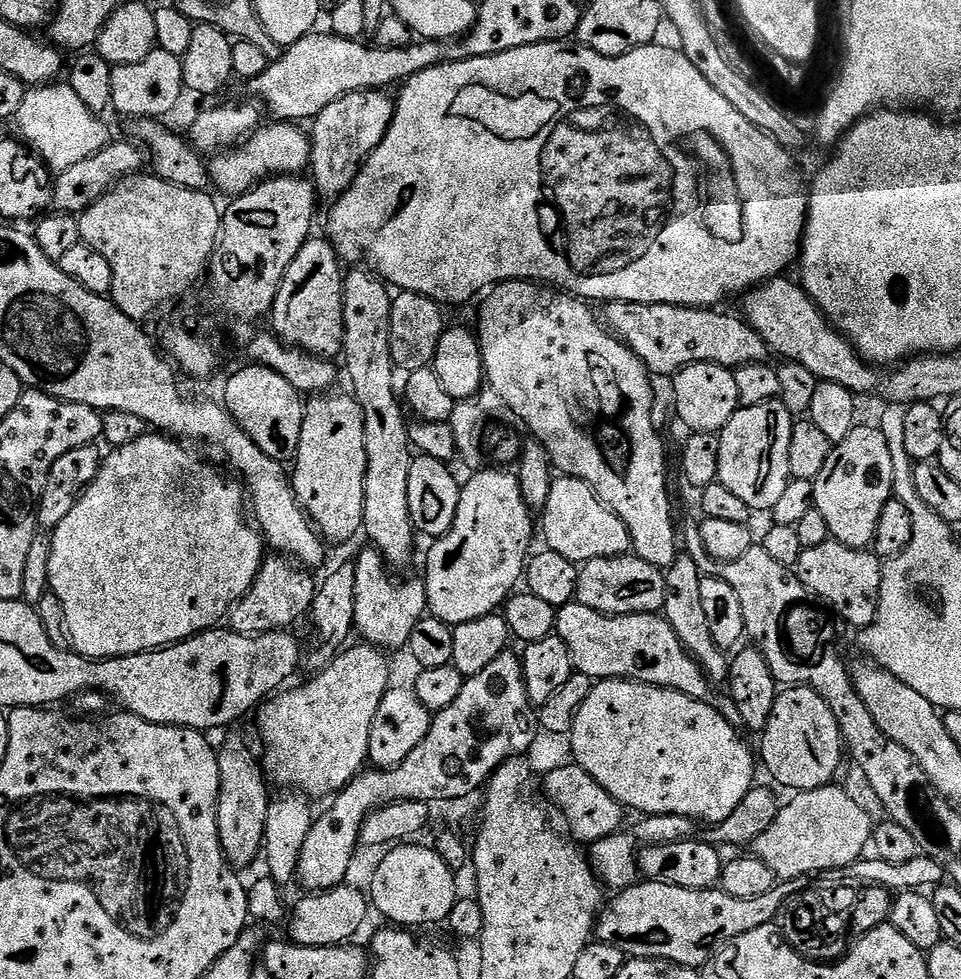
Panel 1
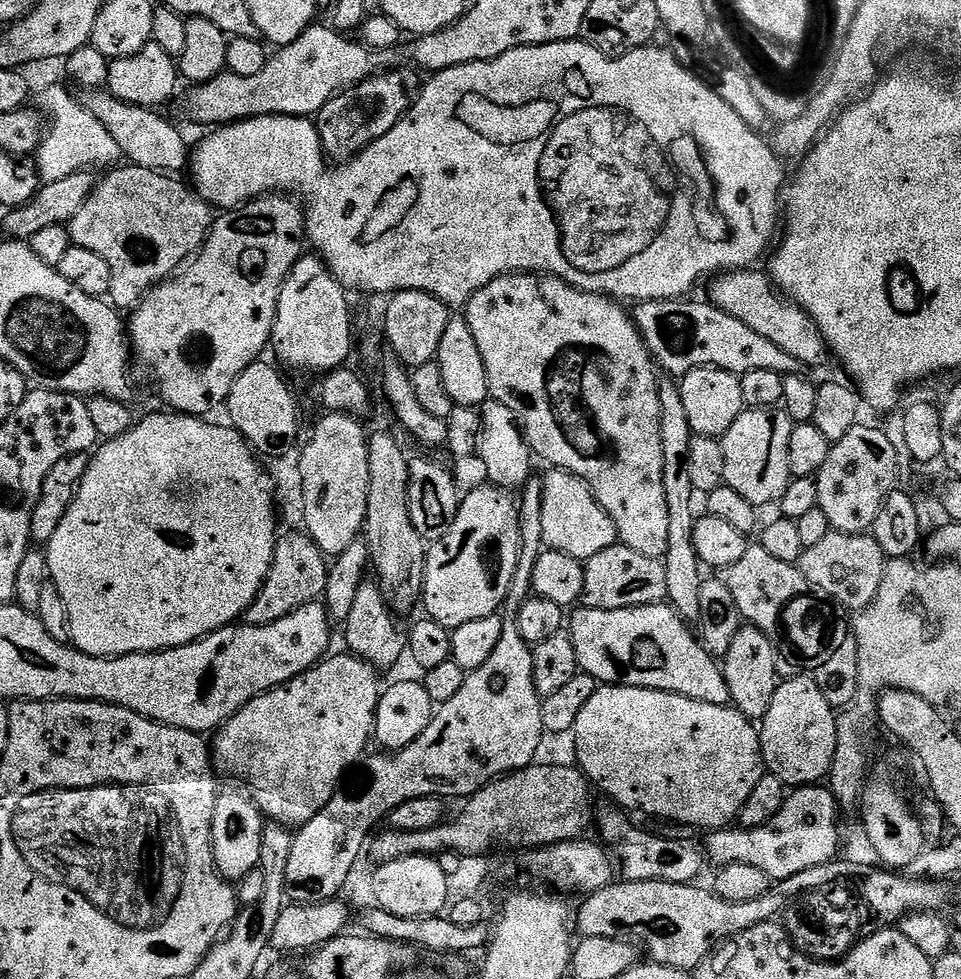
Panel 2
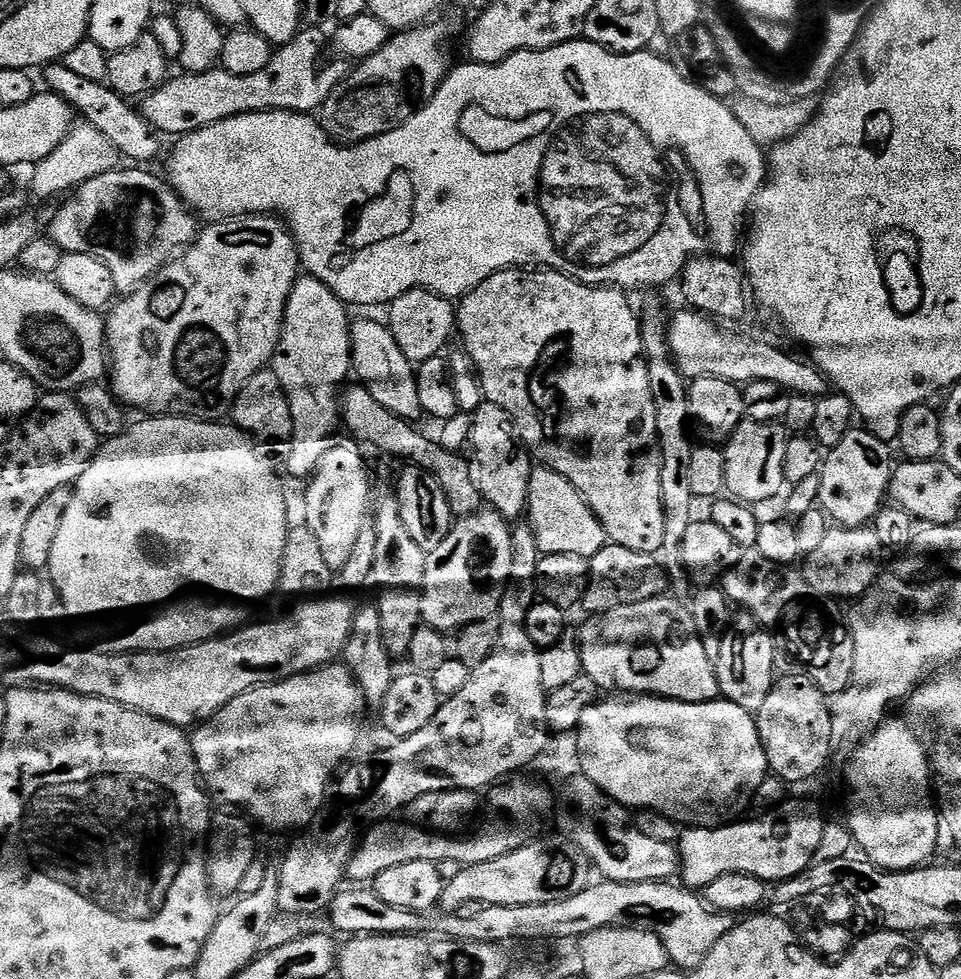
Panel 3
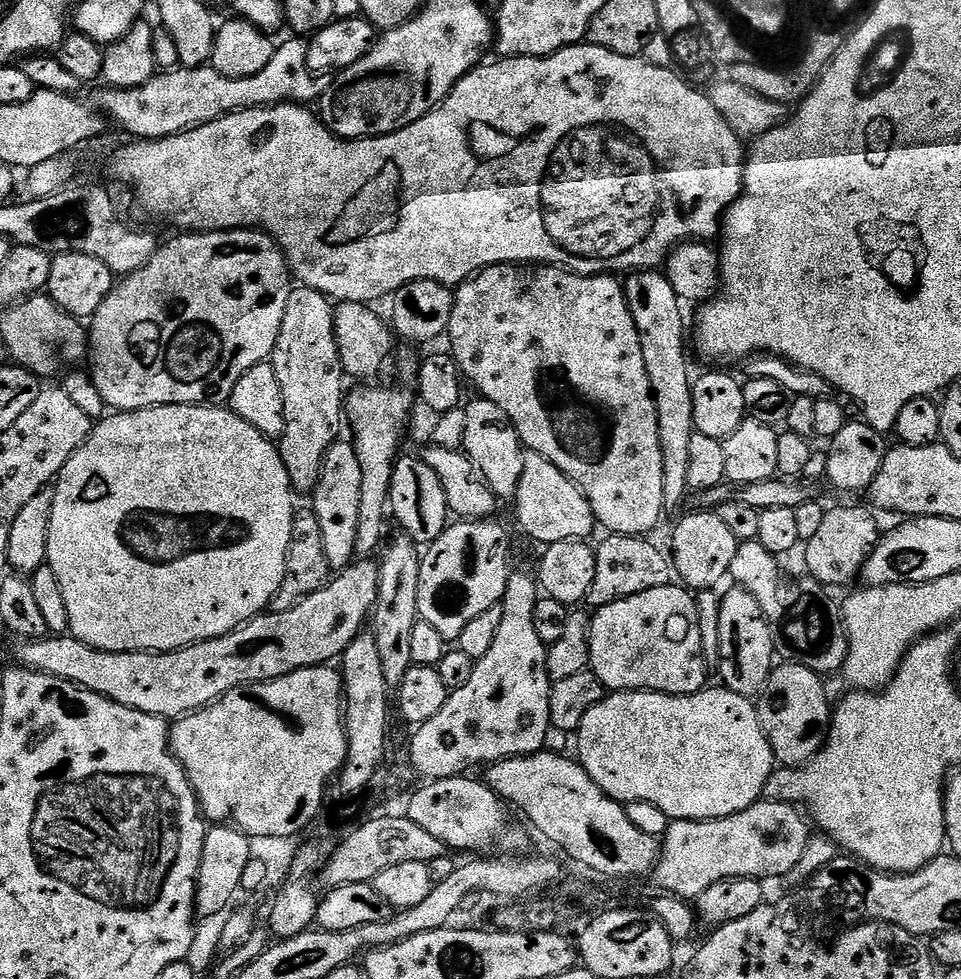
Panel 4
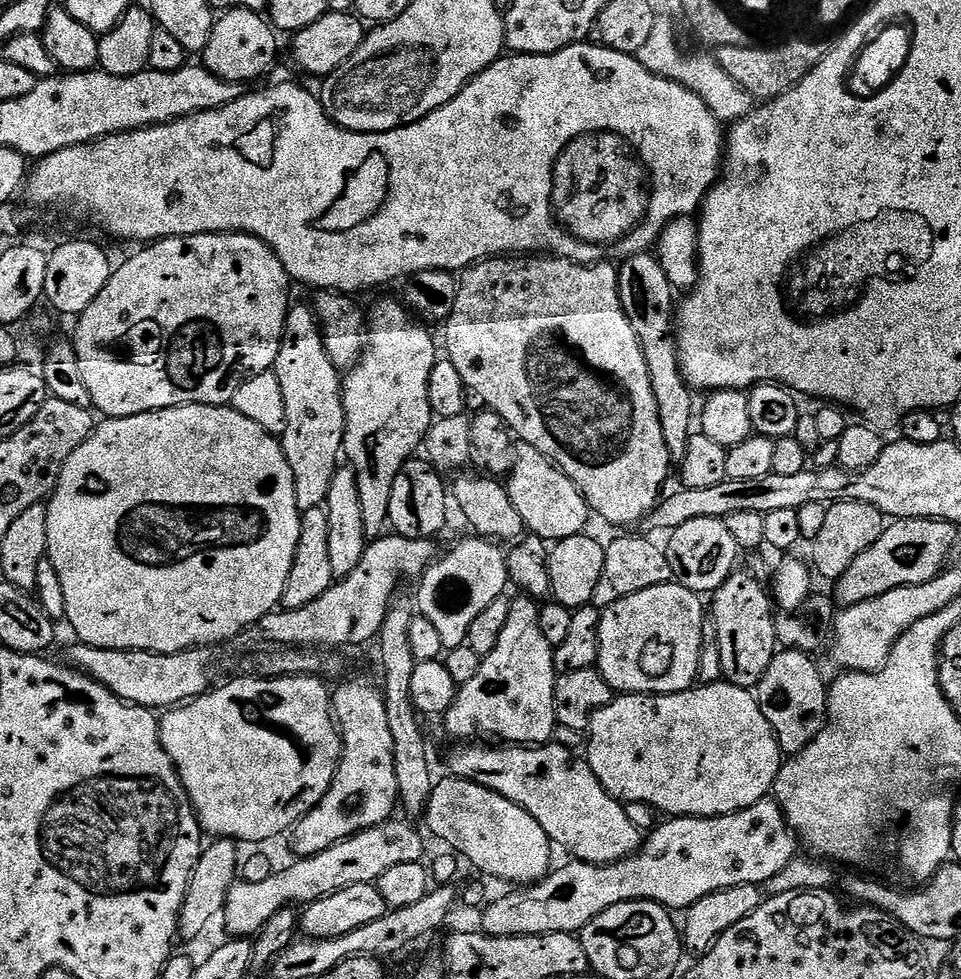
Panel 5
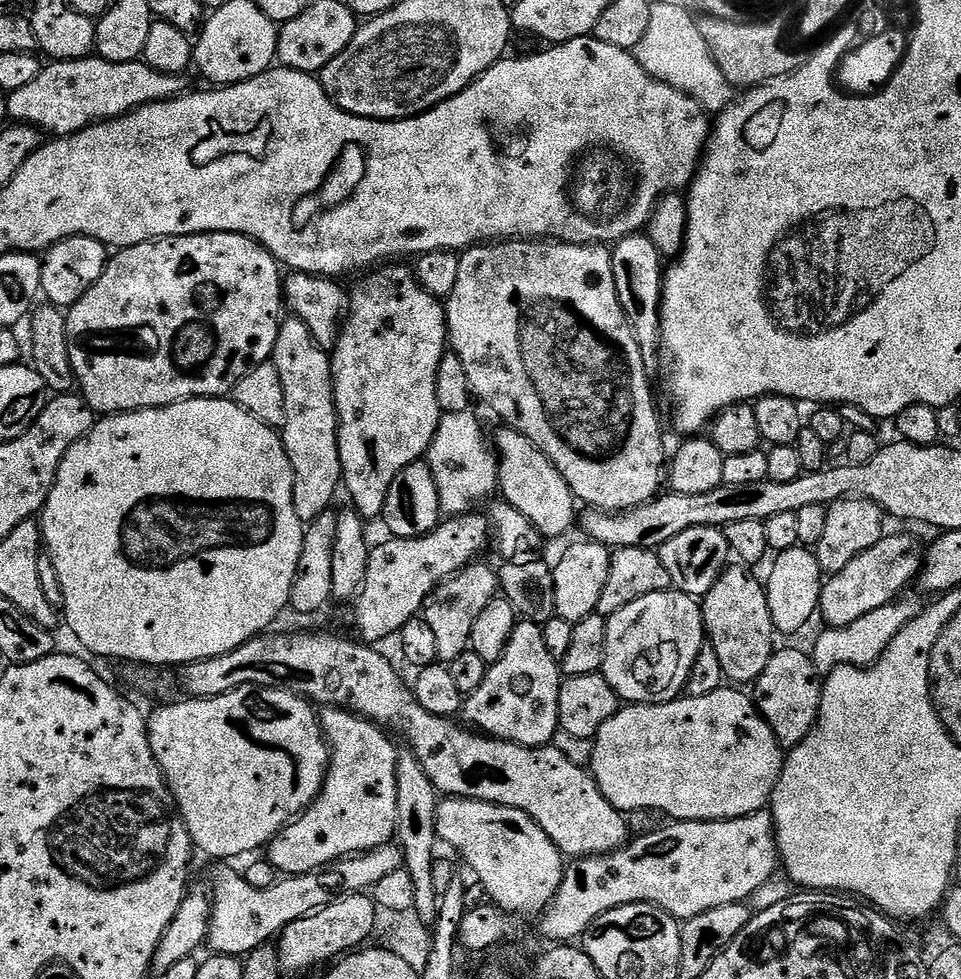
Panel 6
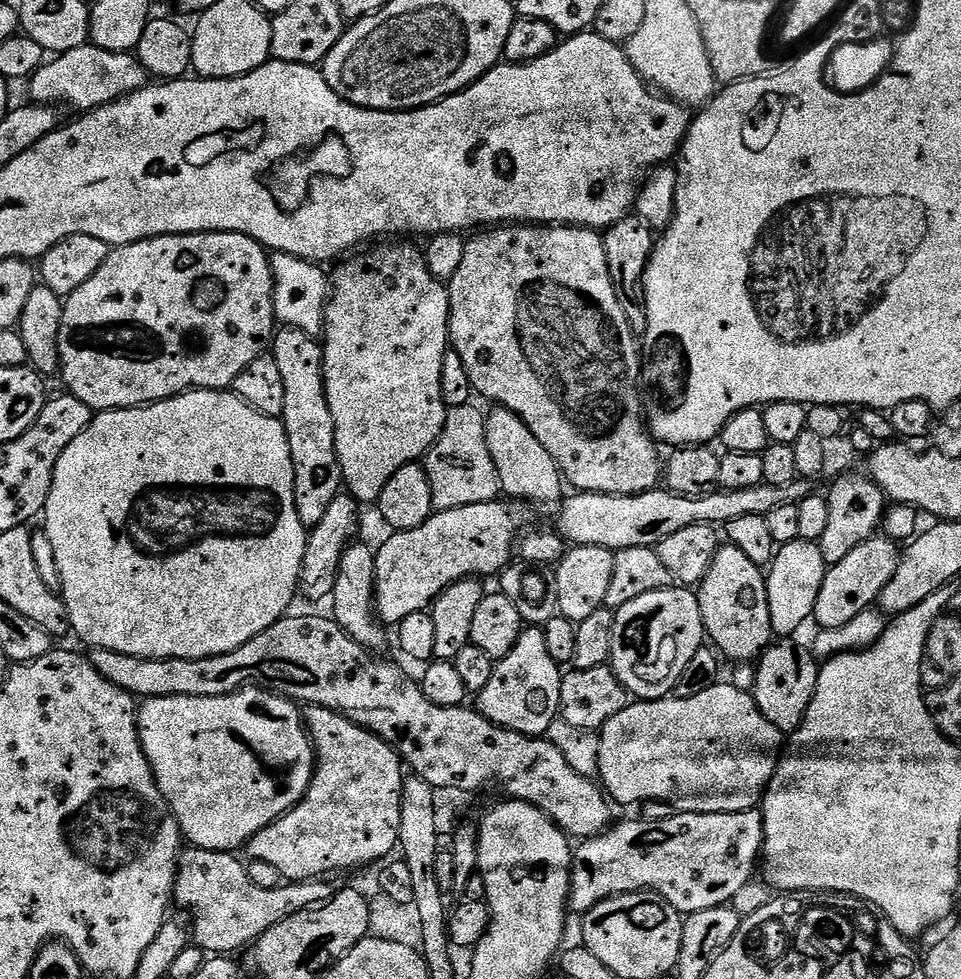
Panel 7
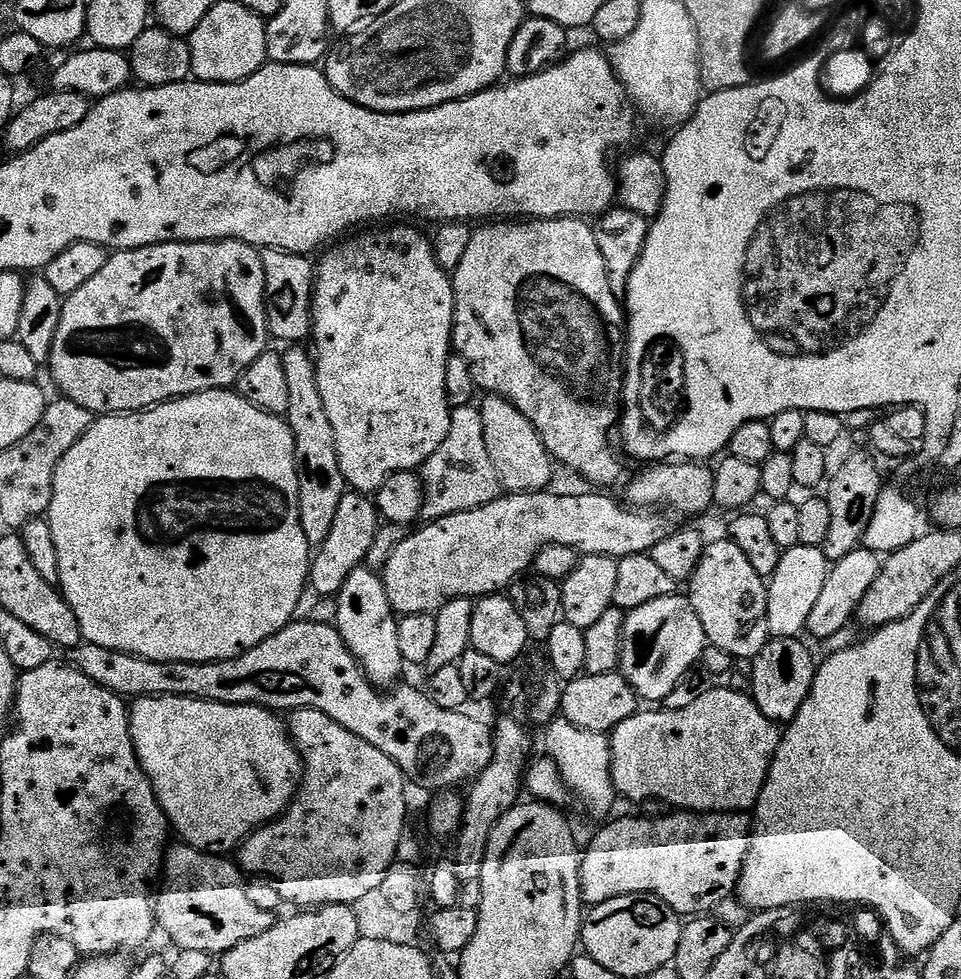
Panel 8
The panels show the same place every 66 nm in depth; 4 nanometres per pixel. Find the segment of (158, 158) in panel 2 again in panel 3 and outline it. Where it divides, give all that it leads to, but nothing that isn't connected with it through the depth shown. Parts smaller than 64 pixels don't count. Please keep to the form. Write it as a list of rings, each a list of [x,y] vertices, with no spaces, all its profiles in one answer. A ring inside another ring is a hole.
[[[63,62],[49,64],[43,69],[44,80],[47,91],[54,92],[61,96],[63,100],[71,104],[77,113],[80,112],[83,119],[98,134],[103,134],[110,141],[110,146],[114,146],[120,151],[121,157],[128,162],[148,162],[160,152],[160,140],[155,128],[149,120],[144,117],[143,111],[139,107],[131,108],[129,101],[120,93],[115,92],[107,83],[90,78],[81,78],[79,74],[74,74]]]

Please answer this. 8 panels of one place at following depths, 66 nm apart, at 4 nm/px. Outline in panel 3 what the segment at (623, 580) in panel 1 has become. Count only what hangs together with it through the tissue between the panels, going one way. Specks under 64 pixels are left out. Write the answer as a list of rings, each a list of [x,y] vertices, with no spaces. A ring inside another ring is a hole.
[[[611,542],[605,543],[604,547],[598,550],[598,554],[590,557],[588,585],[582,601],[582,608],[585,608],[585,613],[609,612],[618,606],[630,606],[634,602],[646,602],[655,596],[665,595],[669,591],[668,576],[664,573],[665,565],[663,563],[660,565],[656,559],[657,557],[651,552],[639,552]]]

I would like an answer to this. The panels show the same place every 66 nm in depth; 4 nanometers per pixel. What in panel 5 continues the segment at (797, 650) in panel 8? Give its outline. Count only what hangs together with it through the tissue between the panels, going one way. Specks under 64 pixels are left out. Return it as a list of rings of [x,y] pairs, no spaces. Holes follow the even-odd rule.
[[[777,651],[766,674],[754,689],[756,701],[760,704],[766,722],[770,722],[772,733],[776,735],[780,751],[784,754],[795,754],[810,746],[810,742],[818,738],[828,717],[829,685],[826,680],[824,684],[812,660],[815,659],[807,652]]]

